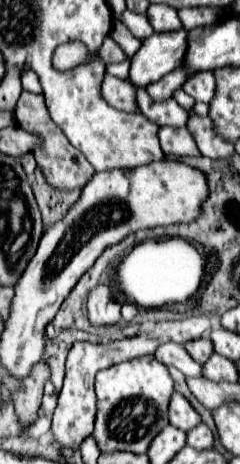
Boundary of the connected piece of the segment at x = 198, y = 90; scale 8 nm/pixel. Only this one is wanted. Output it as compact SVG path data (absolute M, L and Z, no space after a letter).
M198 71L198 73L192 73L182 89L194 97L196 101L204 101L204 103L210 103L212 97L214 97L214 89L216 89L216 81L214 81L214 75L212 71Z

